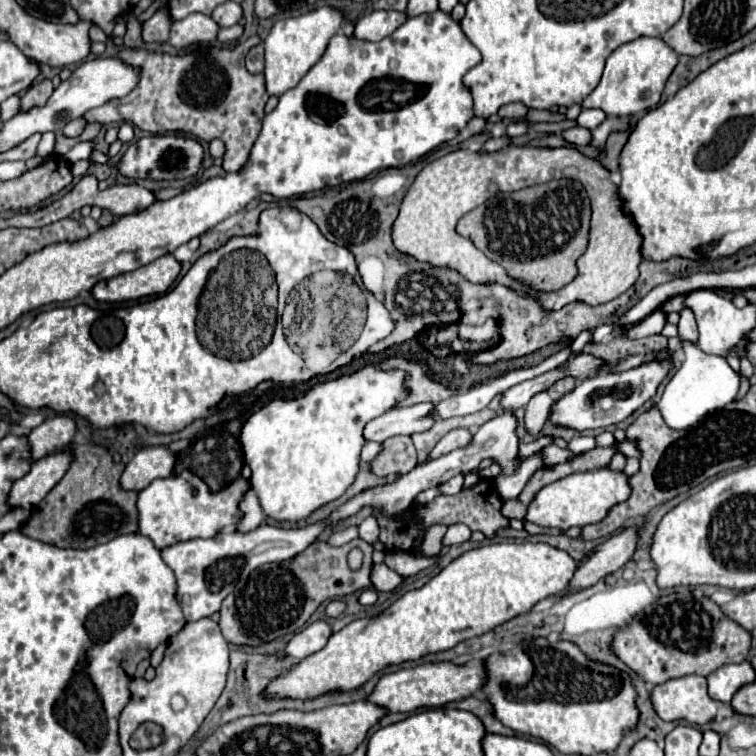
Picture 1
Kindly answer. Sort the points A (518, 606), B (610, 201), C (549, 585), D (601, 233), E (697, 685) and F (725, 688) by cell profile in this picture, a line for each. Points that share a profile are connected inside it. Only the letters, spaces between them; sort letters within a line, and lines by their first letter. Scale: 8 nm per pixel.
A C
B D
E
F

